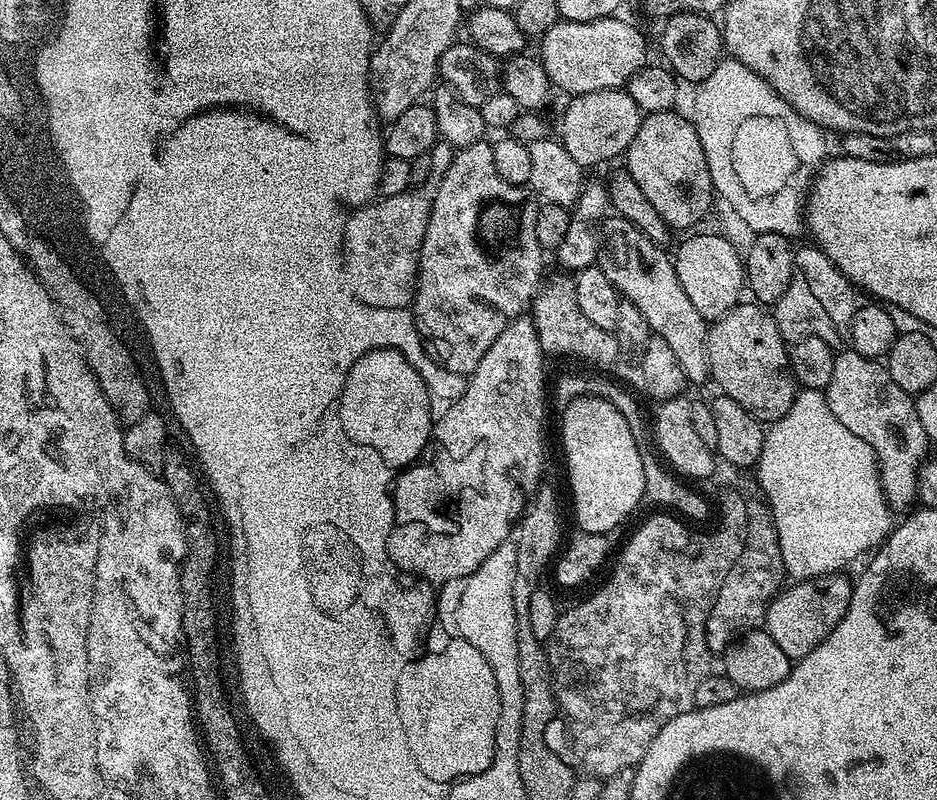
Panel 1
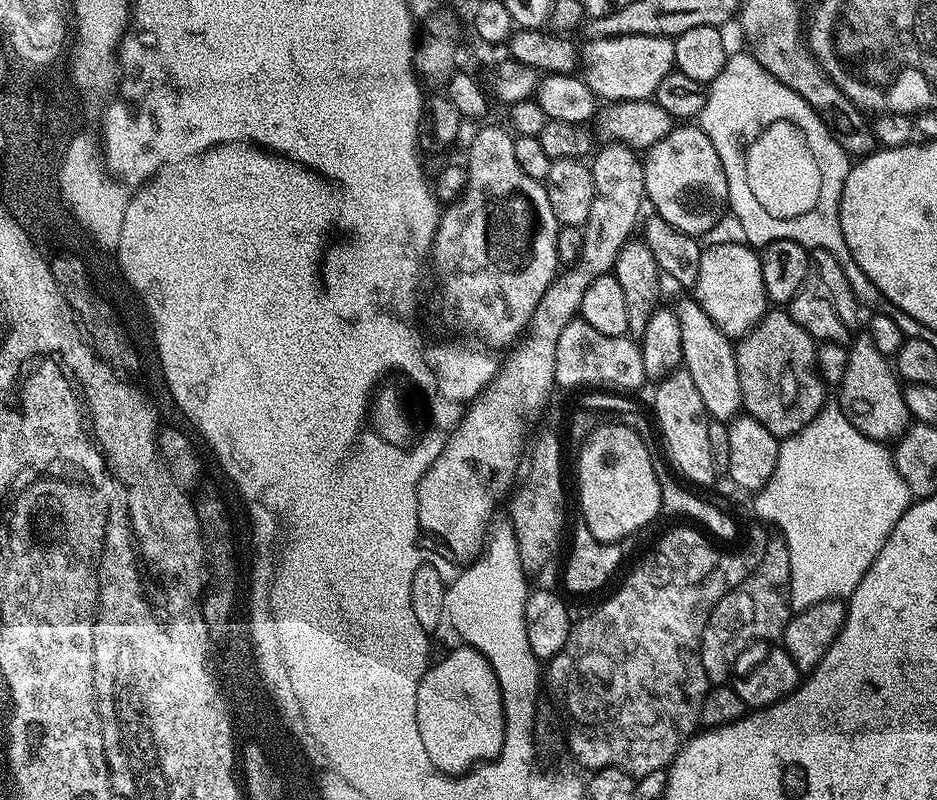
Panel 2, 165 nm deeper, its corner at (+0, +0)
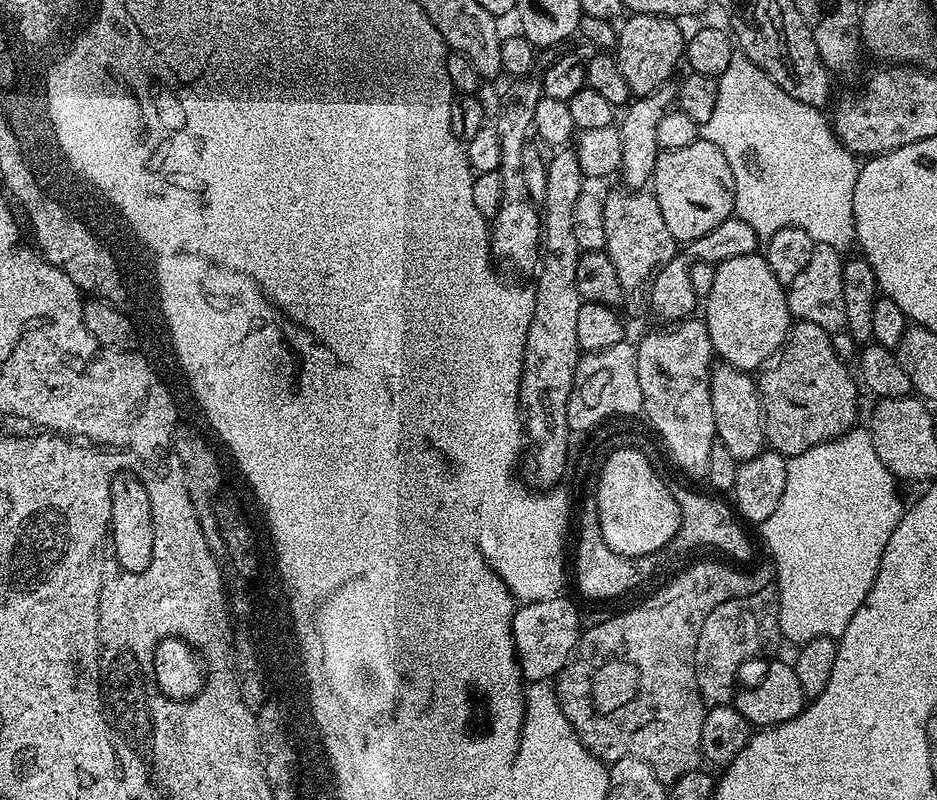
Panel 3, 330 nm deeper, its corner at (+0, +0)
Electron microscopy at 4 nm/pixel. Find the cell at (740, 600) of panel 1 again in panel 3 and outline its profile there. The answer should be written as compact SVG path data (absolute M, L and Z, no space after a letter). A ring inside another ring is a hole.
M769 586L769 587L763 588L762 590L758 590L754 594L746 594L742 598L734 598L730 602L722 602L722 606L714 606L714 610L710 610L710 614L706 614L706 622L702 622L702 634L698 634L698 646L694 650L694 666L696 667L696 681L698 682L698 690L700 691L700 697L704 699L705 705L711 706L713 704L732 704L734 697L738 691L738 683L736 684L736 675L739 674L740 667L742 667L743 664L747 662L747 660L754 659L755 656L764 656L765 655L764 657L767 657L769 654L772 654L772 653L767 654L767 652L774 651L775 648L779 646L779 644L782 644L782 637L780 634L780 593L779 593L779 591L777 591L777 589L775 587Z

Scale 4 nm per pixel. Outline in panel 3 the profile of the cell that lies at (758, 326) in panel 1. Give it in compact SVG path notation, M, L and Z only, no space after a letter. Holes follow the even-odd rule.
M814 322L793 323L783 348L758 376L767 443L785 457L797 456L810 450L810 446L836 440L857 427L858 380L848 369L822 326L814 326Z

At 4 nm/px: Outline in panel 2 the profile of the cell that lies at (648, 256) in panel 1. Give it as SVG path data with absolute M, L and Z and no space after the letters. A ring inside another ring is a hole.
M694 298L684 300L675 305L678 326L682 326L682 368L694 378L694 386L698 386L698 395L706 406L709 417L714 420L731 422L742 412L742 389L738 386L738 362L733 341L702 310L702 306Z

